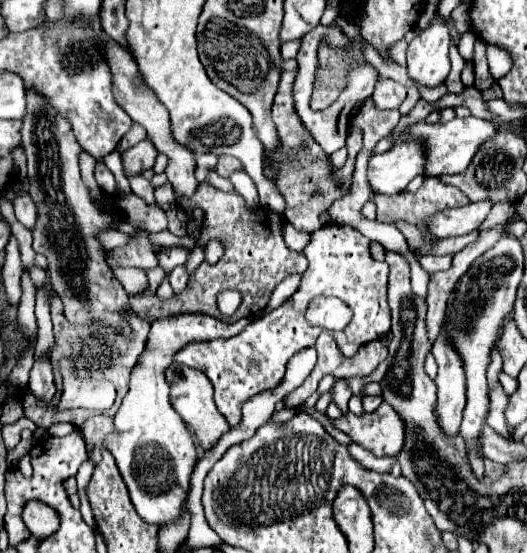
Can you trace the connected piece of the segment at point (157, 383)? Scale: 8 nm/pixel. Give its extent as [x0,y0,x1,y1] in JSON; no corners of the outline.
[105,316,249,526]

